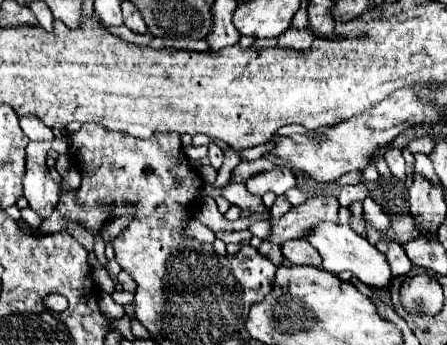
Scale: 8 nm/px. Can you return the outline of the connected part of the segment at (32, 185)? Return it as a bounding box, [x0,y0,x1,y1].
[23,137,68,218]

